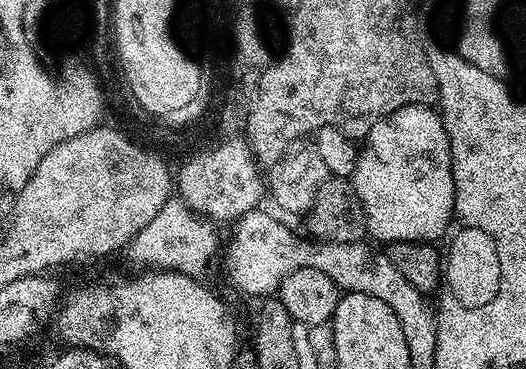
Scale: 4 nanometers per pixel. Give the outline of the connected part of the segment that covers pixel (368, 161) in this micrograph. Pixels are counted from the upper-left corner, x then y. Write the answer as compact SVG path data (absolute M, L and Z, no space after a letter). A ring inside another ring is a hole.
M411 105L384 117L368 136L363 138L363 147L356 158L356 169L350 177L356 189L356 198L364 212L367 236L377 237L387 243L423 242L436 243L439 237L449 232L454 216L454 179L452 178L452 152L448 142L448 125L436 114L435 108L426 105Z

